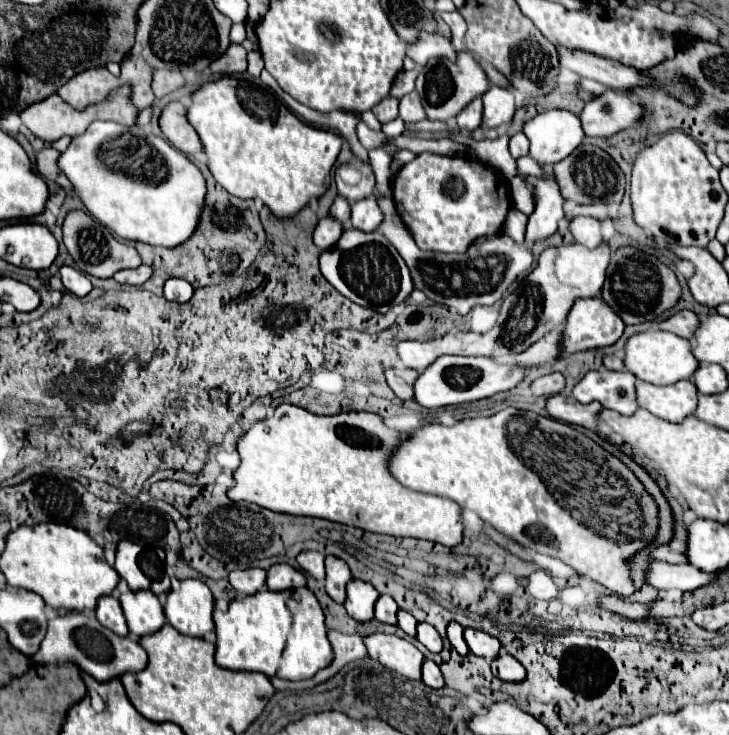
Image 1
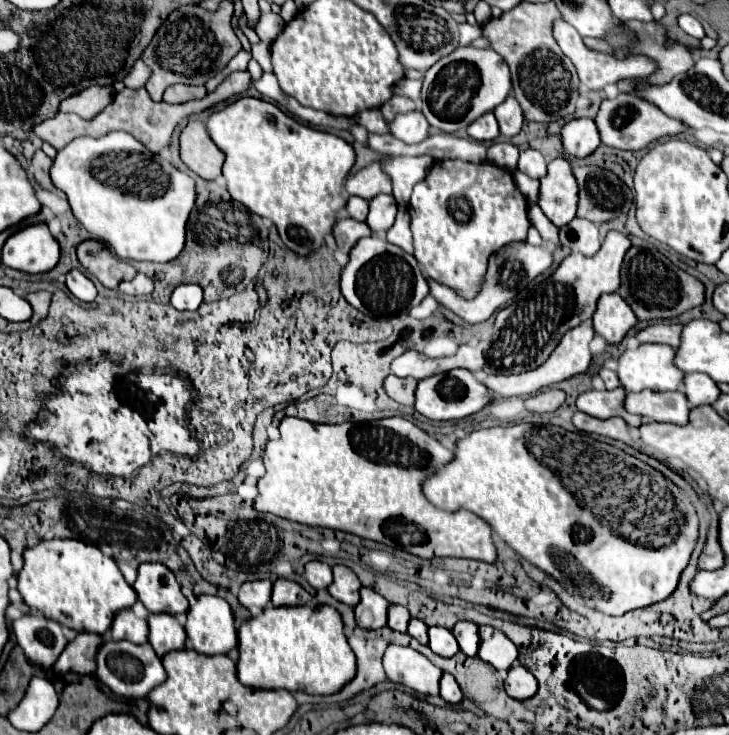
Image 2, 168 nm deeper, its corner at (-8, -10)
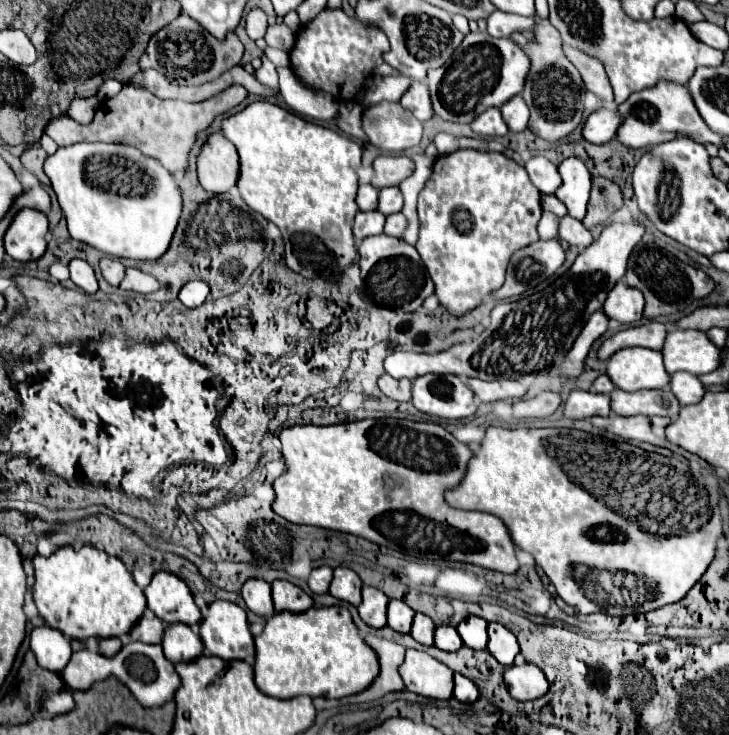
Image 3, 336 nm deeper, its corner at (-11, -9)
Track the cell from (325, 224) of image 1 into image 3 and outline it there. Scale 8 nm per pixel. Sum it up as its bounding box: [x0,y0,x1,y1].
[354,211,384,241]

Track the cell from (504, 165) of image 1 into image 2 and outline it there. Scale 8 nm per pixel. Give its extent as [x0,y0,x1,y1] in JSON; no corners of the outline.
[515,172,539,204]

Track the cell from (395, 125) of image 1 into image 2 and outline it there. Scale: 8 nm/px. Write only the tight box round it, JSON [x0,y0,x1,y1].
[355,110,387,134]

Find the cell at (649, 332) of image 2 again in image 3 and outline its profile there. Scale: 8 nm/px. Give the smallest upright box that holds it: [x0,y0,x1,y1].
[598,321,668,359]

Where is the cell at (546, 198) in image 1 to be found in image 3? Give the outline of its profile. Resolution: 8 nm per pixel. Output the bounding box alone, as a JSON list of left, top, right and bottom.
[556,157,590,221]

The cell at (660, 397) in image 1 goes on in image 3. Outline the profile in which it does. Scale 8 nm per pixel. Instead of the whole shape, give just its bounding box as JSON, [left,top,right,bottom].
[610,389,680,417]

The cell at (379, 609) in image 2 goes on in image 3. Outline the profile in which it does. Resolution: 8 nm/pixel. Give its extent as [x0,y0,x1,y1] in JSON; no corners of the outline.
[358,587,388,629]

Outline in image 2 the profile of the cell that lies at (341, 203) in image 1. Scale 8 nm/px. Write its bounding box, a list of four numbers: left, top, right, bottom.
[347,196,369,222]

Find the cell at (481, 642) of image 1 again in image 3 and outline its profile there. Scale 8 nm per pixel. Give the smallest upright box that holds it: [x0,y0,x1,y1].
[488,623,520,667]

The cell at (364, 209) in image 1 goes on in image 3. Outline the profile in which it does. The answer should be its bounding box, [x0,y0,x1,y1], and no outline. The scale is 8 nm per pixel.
[378,187,402,215]

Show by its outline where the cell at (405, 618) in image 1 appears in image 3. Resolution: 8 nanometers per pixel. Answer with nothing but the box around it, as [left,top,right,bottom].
[410,613,436,645]

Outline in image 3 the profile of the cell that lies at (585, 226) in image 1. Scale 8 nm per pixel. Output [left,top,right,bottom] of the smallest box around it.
[558,217,594,249]

